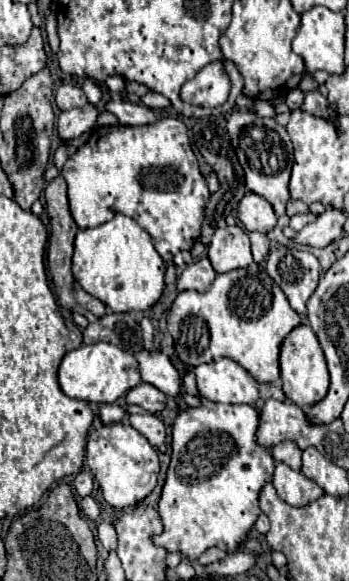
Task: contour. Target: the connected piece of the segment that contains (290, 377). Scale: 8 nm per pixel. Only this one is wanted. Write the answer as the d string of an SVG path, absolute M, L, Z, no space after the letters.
M298 325L282 343L280 349L280 377L282 377L282 389L284 395L294 401L300 407L312 407L318 401L322 401L328 393L330 385L330 375L326 369L326 359L324 351L318 343L318 337L308 325Z

